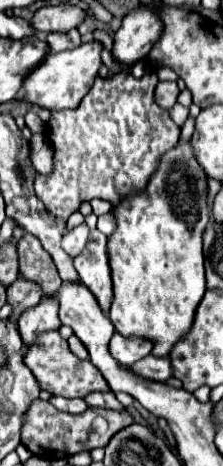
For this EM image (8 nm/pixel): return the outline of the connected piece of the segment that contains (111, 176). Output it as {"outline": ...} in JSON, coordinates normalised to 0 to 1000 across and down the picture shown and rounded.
{"outline":[[[695,152],[650,157],[632,170],[605,170],[587,157],[525,157],[489,170],[435,165],[354,230],[229,242],[211,264],[211,294],[247,320],[238,367],[220,376],[175,376],[157,367],[157,414],[202,436],[202,448],[238,457],[238,466],[300,474],[318,457],[354,453],[372,431],[408,427],[462,427],[525,444],[570,418],[614,418],[650,406],[677,376],[704,367],[731,328],[776,320],[803,303],[803,273],[695,217],[704,178],[713,170]]]}

